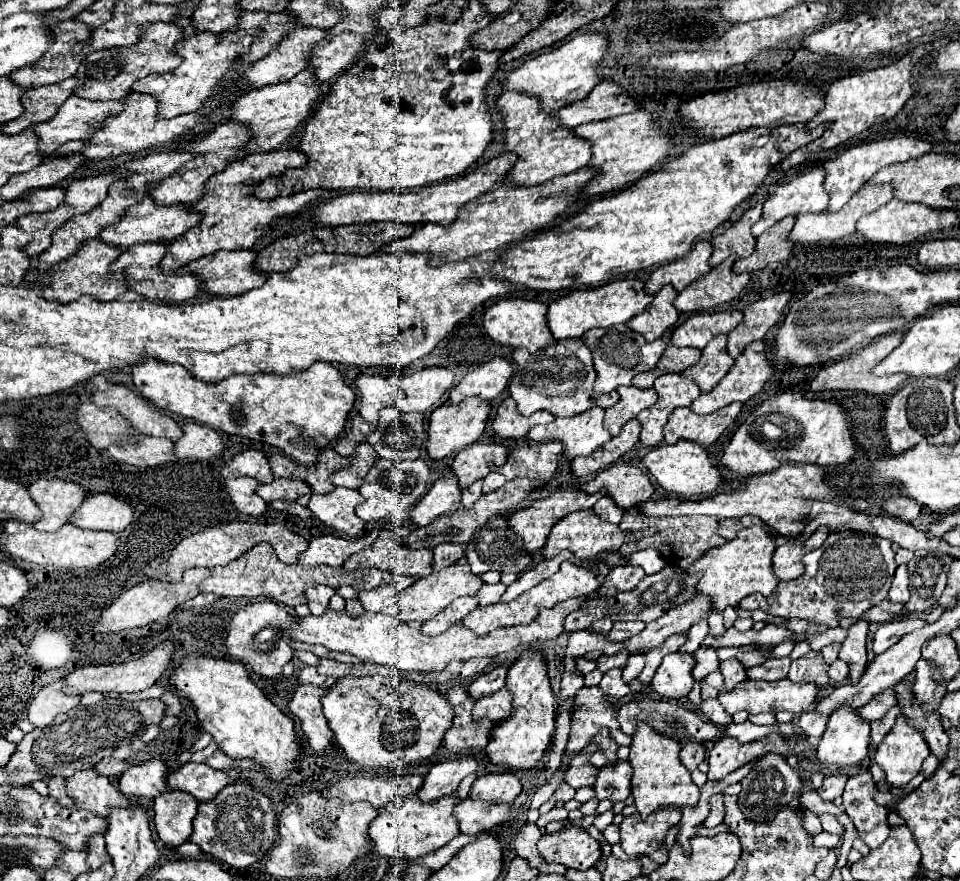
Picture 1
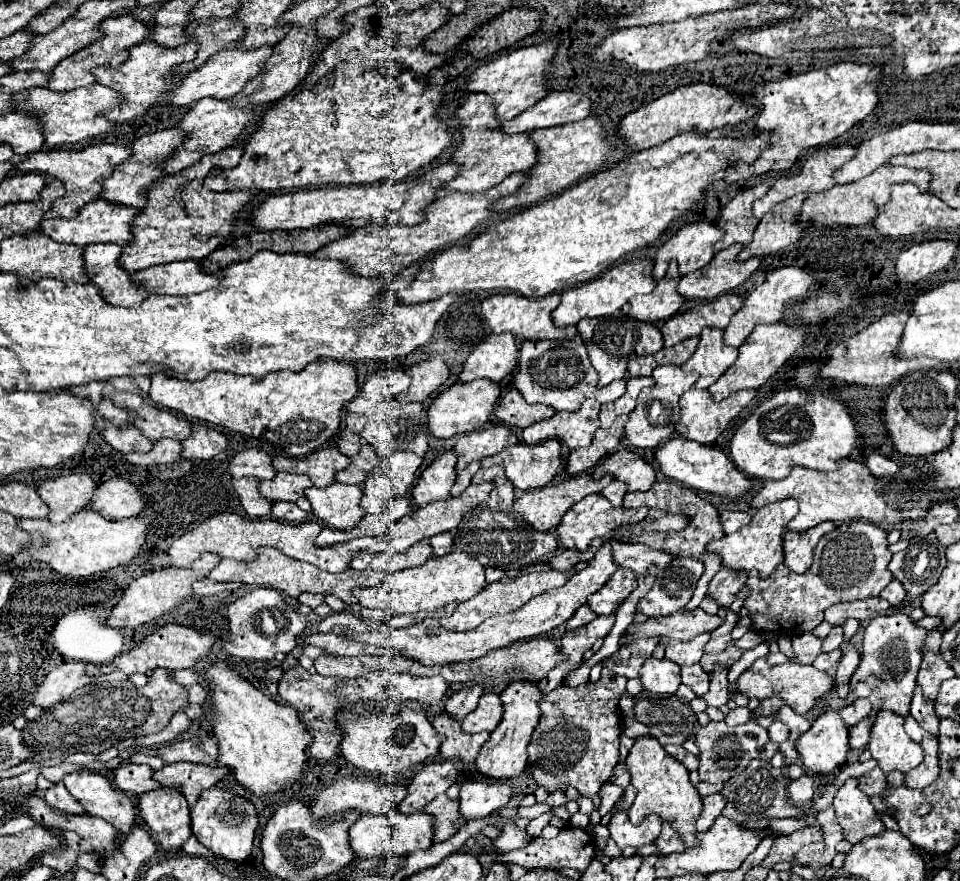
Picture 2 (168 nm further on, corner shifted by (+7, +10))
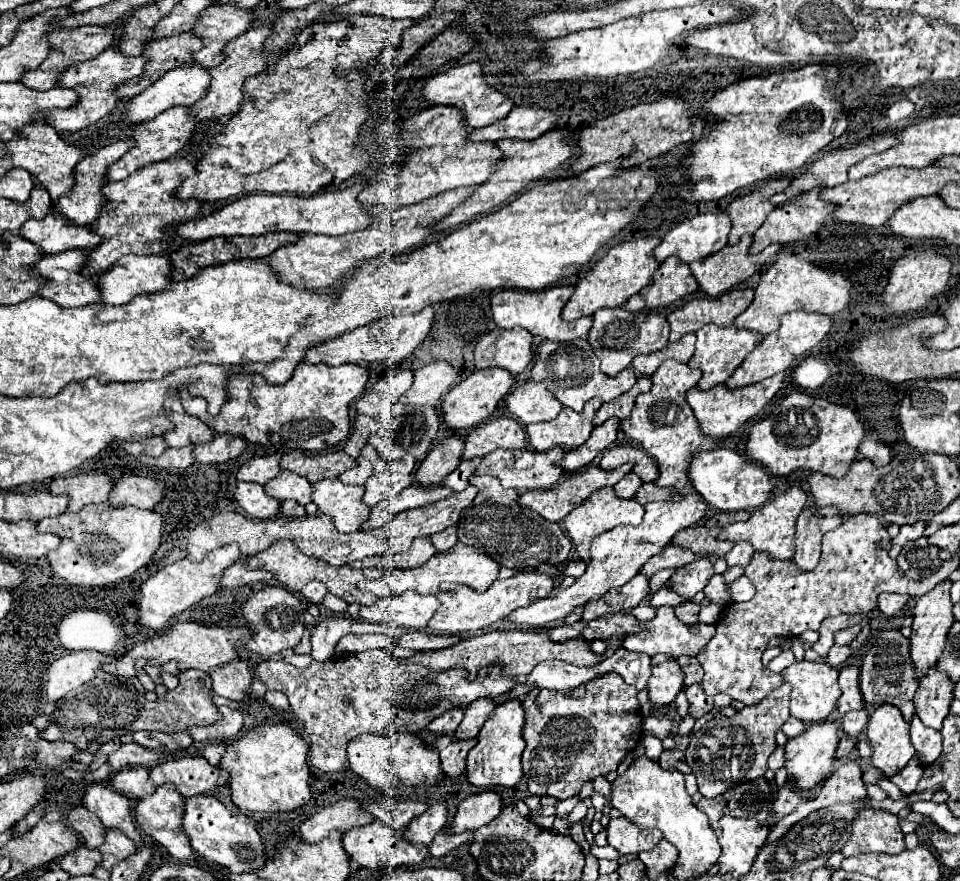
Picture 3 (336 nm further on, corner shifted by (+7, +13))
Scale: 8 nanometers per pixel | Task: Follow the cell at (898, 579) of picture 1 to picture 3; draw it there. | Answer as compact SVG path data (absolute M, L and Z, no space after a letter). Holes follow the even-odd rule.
M881 593L879 599L877 599L877 609L881 611L883 617L893 617L893 615L897 615L897 613L905 607L907 599L909 599L909 597L905 597L905 595Z

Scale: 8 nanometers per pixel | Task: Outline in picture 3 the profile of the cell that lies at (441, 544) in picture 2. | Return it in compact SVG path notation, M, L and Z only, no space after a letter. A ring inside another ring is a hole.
M449 527L449 529L441 531L441 533L431 535L431 541L433 541L433 545L435 545L437 551L451 549L457 543L457 527Z

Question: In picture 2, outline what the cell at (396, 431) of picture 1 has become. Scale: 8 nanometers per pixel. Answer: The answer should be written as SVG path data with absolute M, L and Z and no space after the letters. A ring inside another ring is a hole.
M387 400L381 402L375 412L369 416L369 424L361 432L361 438L371 444L377 452L377 456L389 456L395 450L409 450L417 456L423 456L427 452L427 438L429 438L429 428L427 428L427 412L423 404L419 402L407 402L401 404L397 400Z

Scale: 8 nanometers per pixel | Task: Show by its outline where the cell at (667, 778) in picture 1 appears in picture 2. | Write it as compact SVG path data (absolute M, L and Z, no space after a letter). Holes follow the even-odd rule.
M653 736L637 738L633 748L629 750L625 764L631 774L631 784L637 788L637 798L629 808L631 822L637 824L649 814L659 814L663 816L663 820L675 820L675 828L681 834L685 846L695 846L695 820L701 814L703 804L701 796L689 782L687 768L673 756L669 756L659 740Z

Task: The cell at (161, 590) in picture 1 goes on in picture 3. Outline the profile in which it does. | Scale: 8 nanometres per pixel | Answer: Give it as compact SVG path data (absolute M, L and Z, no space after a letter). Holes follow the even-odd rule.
M231 543L231 545L211 551L199 563L191 561L191 559L183 559L183 561L177 561L173 565L167 565L165 569L157 571L151 579L147 579L143 583L143 589L141 589L141 609L139 609L141 623L151 629L161 629L177 613L183 613L185 609L189 609L197 601L201 601L203 597L213 595L221 587L223 571L229 565L233 565L233 561L237 561L239 557L241 557L239 545Z

